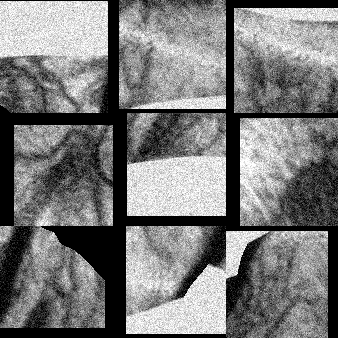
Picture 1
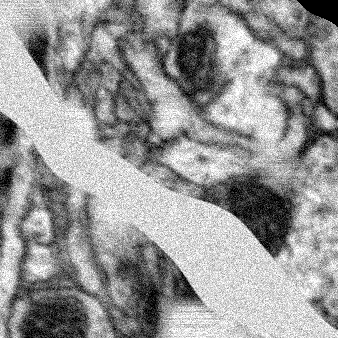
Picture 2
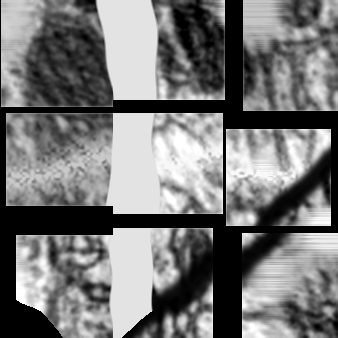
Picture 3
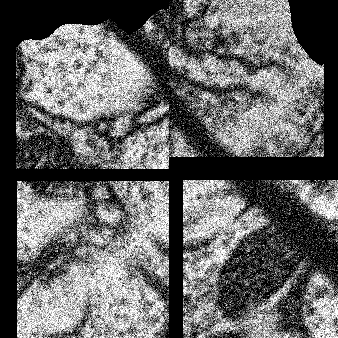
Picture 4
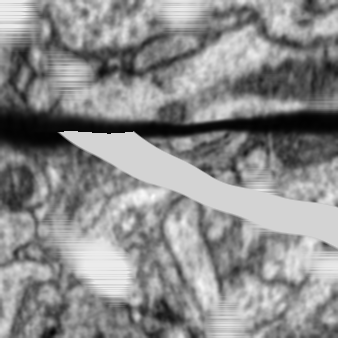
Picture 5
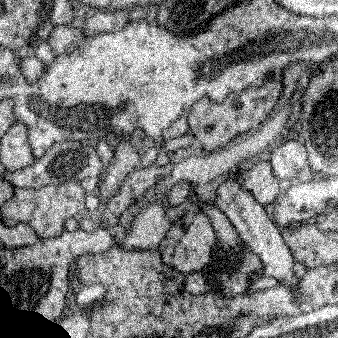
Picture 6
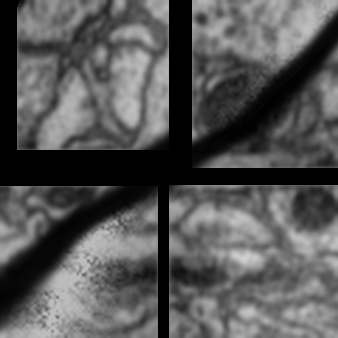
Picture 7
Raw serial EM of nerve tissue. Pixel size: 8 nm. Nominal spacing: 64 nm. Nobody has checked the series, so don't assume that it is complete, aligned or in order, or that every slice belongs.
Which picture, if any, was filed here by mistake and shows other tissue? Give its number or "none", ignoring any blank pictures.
4

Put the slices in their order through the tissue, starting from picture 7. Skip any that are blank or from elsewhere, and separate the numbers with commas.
7, 3, 2, 1, 6, 5

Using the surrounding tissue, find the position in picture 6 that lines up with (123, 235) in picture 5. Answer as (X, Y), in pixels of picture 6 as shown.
(177, 203)

